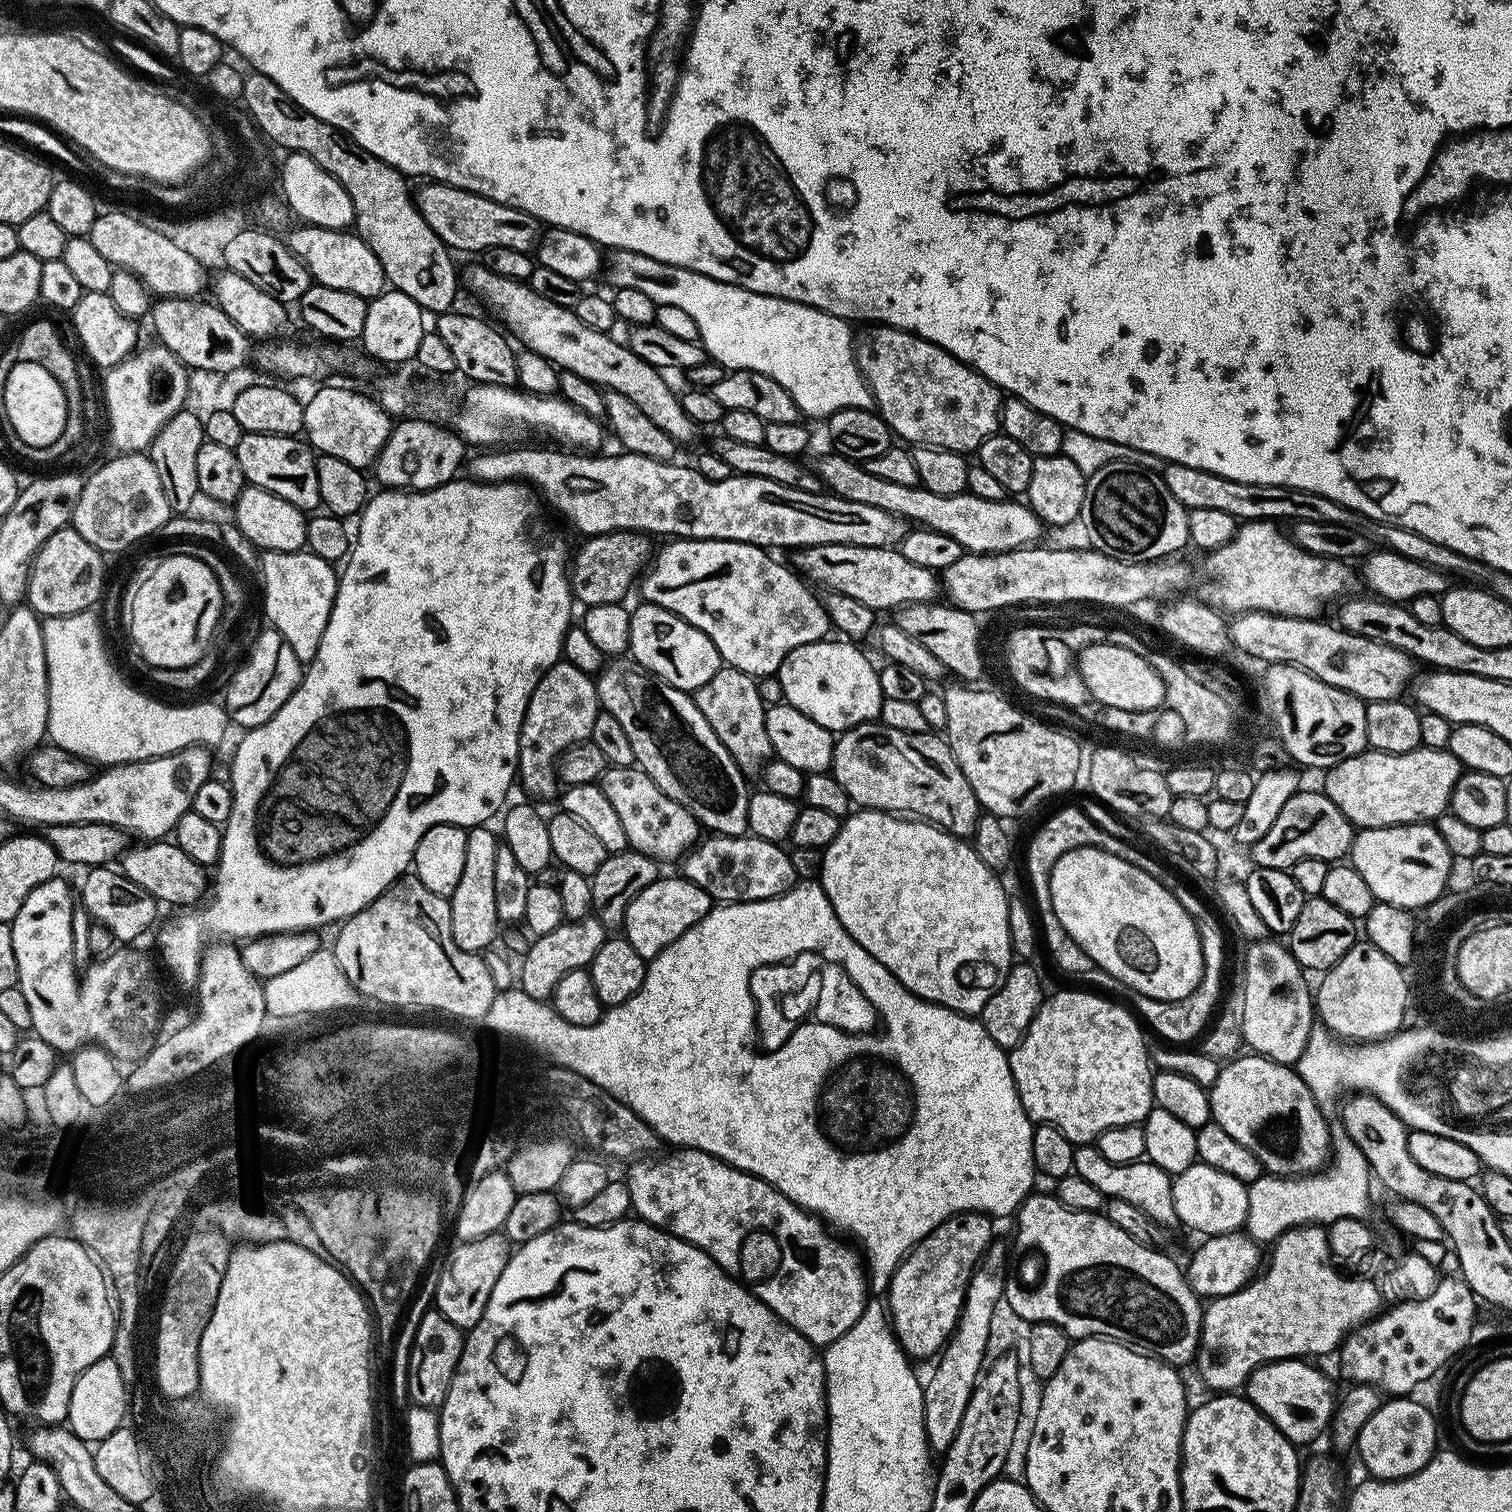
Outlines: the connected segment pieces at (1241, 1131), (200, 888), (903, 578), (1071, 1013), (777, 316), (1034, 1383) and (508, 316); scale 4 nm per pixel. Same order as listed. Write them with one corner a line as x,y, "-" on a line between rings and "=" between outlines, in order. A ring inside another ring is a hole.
1255,1054
1237,1055
1231,1062
1221,1067
1218,1078
1208,1092
1208,1101
1212,1107
1212,1120
1234,1142
1242,1142
1258,1158
1265,1173
1278,1177
1300,1177
1321,1171
1329,1163
1332,1151
1333,1133
1328,1132
1326,1114
1312,1097
1306,1082
1299,1076
1295,1067
1279,1064
1266,1056
=
167,839
140,842
137,845
137,848
129,847
118,860
119,871
130,878
130,882
142,886
142,890
146,890
146,894
153,896
161,905
192,906
205,899
210,888
209,873
208,876
204,873
207,872
205,865
194,862
194,858
190,858
176,843
=
823,544
798,548
791,553
790,564
805,581
821,584
824,590
848,595
873,610
895,610
905,604
927,604
941,595
942,584
937,573
914,566
895,547
871,548
853,544
=
1056,992
1053,996
1051,993
1045,999
1039,1010
1034,1014
1034,1018
1022,1038
1022,1042
1018,1042
1018,1046
1008,1052
1010,1074
1014,1078
1014,1086
1018,1090
1018,1098
1022,1102
1026,1114
1036,1124
1052,1124
1055,1128
1060,1128
1062,1134
1066,1134
1066,1138
1070,1138
1073,1144
1077,1146
1088,1146
1106,1130
1110,1130
1114,1126
1140,1124
1152,1113
1154,1107
1154,1101
1152,1099
1154,1068
1150,1063
1150,1048
1149,1045
1144,1045
1145,1029
1142,1027
1141,1021
1133,1013
1132,1016
1122,1005
1115,1004
1112,1000
1103,1000
1102,997
1095,996
1092,992
=
618,248
607,253
606,276
607,272
608,280
612,283
611,287
613,289
637,288
638,290
642,290
642,294
647,294
647,296
649,296
649,298
657,305
665,304
666,306
678,306
685,314
690,314
690,318
694,318
694,322
698,326
698,334
700,335
699,343
704,345
705,353
707,353
715,363
721,364
725,370
745,368
746,370
754,370
758,374
766,374
770,378
774,378
774,382
778,382
778,386
782,386
782,390
786,390
790,394
790,398
794,398
794,402
800,407
800,411
805,417
821,416
821,418
827,418
835,414
838,410
873,407
874,401
872,398
872,391
868,388
868,383
864,381
864,376
860,373
860,367
856,364
854,328
849,321
838,318
829,312
823,312
822,310
811,308
805,304
799,304
793,300
783,300
777,296
758,294
757,292
751,292
745,288
740,288
737,284
718,282
706,274
698,274
689,268
674,266
673,264
667,264
666,262
658,262
658,258
650,258
646,254
638,254
637,252
626,250
625,248
=
1006,1298
998,1300
994,1306
993,1317
990,1318
990,1333
987,1339
987,1350
985,1352
985,1363
992,1365
998,1357
1014,1353
1017,1362
1019,1362
1018,1370
1018,1386
1019,1386
1019,1416
1017,1429
1013,1433
1013,1441
1006,1454
1006,1462
1003,1463
1003,1477
1012,1482
1019,1484
1027,1483
1026,1478
1026,1453
1029,1449
1030,1437
1034,1432
1035,1423
1038,1422
1039,1407
1042,1404
1042,1394
1044,1393
1043,1381
1034,1373
1031,1367
1031,1343
1030,1330
1032,1329
1031,1321
1028,1321
1020,1314
1015,1313
1014,1306
=
482,262
470,265
465,272
463,269
462,284
474,295
481,296
500,315
499,323
513,337
516,335
527,351
542,354
542,358
555,364
557,369
578,374
578,378
586,378
599,389
626,394
626,398
630,398
630,402
634,402
634,406
638,406
654,426
666,430
677,445
684,446
695,438
698,426
688,417
686,410
682,410
679,395
675,391
672,393
671,386
660,377
663,376
661,369
642,362
638,354
628,349
627,343
620,341
619,344
615,335
590,330
590,326
585,326
577,318
573,309
563,308
534,294
525,281
494,274
494,270

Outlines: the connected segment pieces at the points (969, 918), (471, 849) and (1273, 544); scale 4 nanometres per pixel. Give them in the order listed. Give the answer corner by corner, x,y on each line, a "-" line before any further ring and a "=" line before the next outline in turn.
856,810
841,823
838,834
830,842
830,846
823,849
818,883
824,888
826,898
830,898
830,906
834,914
838,914
838,922
842,922
850,938
854,938
854,942
858,942
862,950
878,958
878,962
882,962
882,966
886,966
886,970
890,970
890,974
894,974
894,978
898,978
898,982
902,982
902,986
906,986
908,992
923,1000
946,1006
955,1012
962,1012
965,1016
975,1017
984,1009
986,1002
990,1002
993,994
1000,989
1014,963
1008,917
1010,896
1009,893
1004,893
1004,888
996,876
999,875
988,868
986,862
982,862
982,858
978,858
978,854
967,839
954,836
936,827
935,824
921,822
916,818
901,818
891,812
=
477,826
467,829
466,866
462,866
462,878
458,878
458,886
454,886
454,894
450,898
452,917
450,930
454,934
454,942
467,952
483,953
483,948
492,944
496,936
498,919
494,900
494,864
498,855
498,836
491,832
491,827
=
1270,520
1241,523
1226,546
1203,557
1209,580
1207,603
1225,613
1270,612
1306,620
1319,617
1327,604
1335,605
1357,591
1357,573
1353,569
1352,573
1345,561
1310,554
1296,545
1291,535
1283,536
1276,528

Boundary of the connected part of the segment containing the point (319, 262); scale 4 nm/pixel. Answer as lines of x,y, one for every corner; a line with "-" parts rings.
313,224
296,226
286,236
288,249
308,267
313,281
322,286
334,286
334,290
350,290
350,294
358,294
365,298
380,295
385,291
386,281
382,262
374,258
374,250
355,231
339,228
319,228

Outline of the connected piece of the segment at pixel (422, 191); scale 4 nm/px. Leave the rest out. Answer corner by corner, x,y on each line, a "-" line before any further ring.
424,182
420,189
415,189
414,199
426,226
442,238
449,249
460,252
483,254
487,248
509,248
531,253
539,244
542,225
530,214
502,202
494,202
482,194
470,190
455,188
439,182

